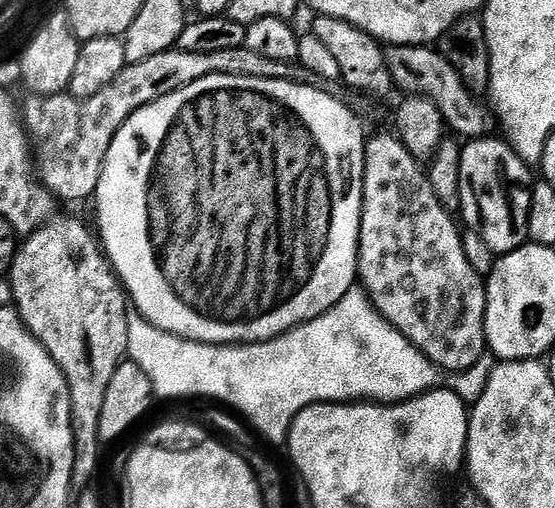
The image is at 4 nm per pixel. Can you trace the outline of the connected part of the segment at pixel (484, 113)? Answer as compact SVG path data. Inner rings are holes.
M388 45L385 50L387 66L391 69L391 76L396 87L404 86L404 91L419 92L424 90L428 97L434 98L443 113L443 121L448 127L456 130L456 135L464 134L464 139L474 140L494 135L497 130L497 114L486 101L482 102L480 95L473 91L463 82L461 76L455 71L455 66L447 58L440 54L438 49L426 46L392 46Z

